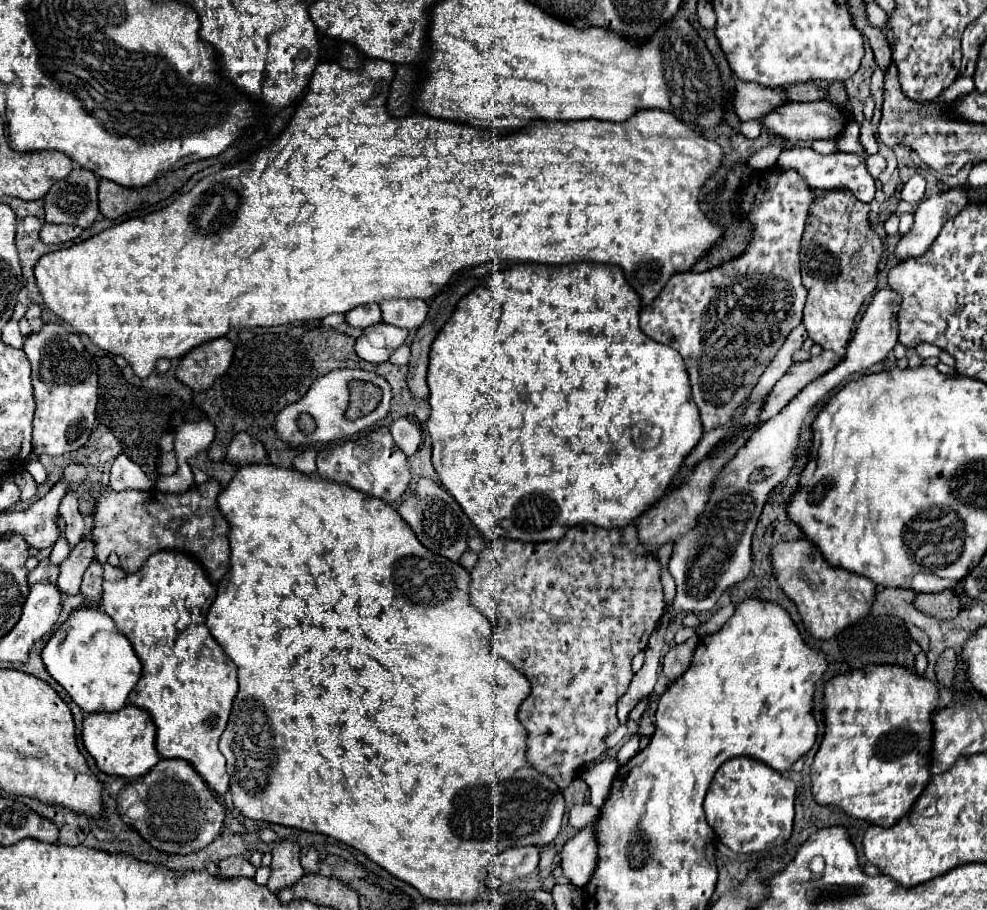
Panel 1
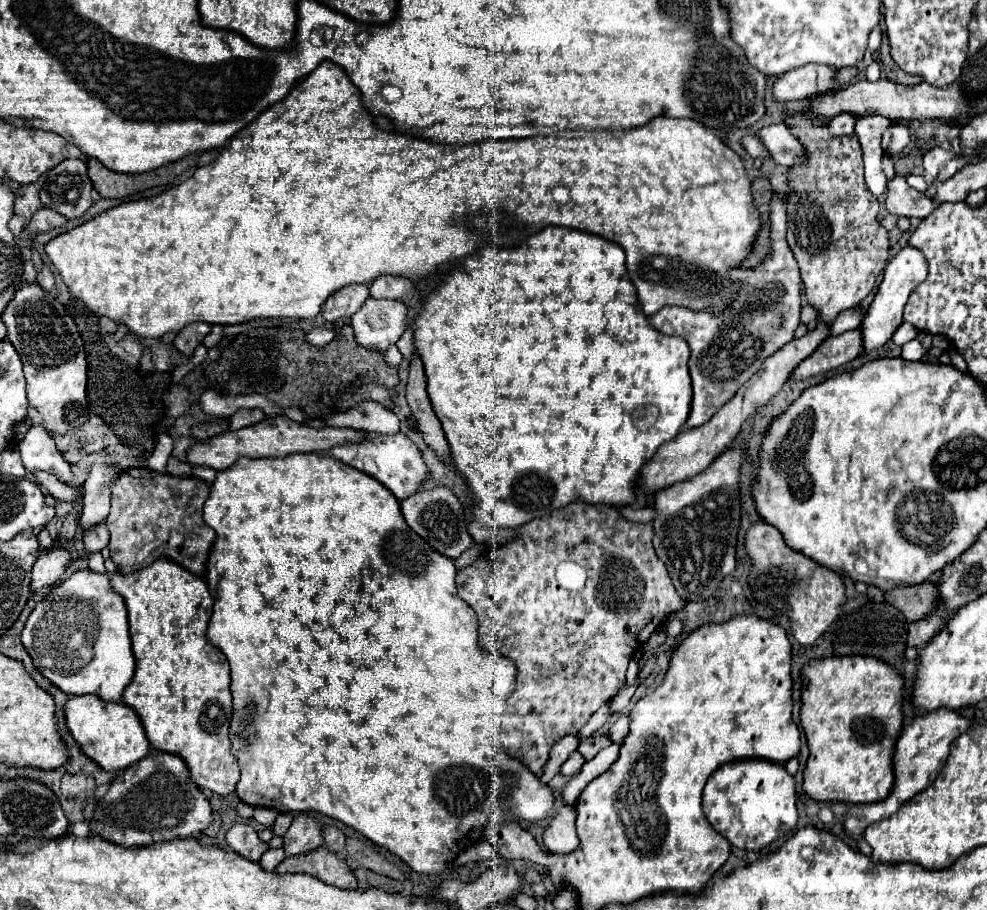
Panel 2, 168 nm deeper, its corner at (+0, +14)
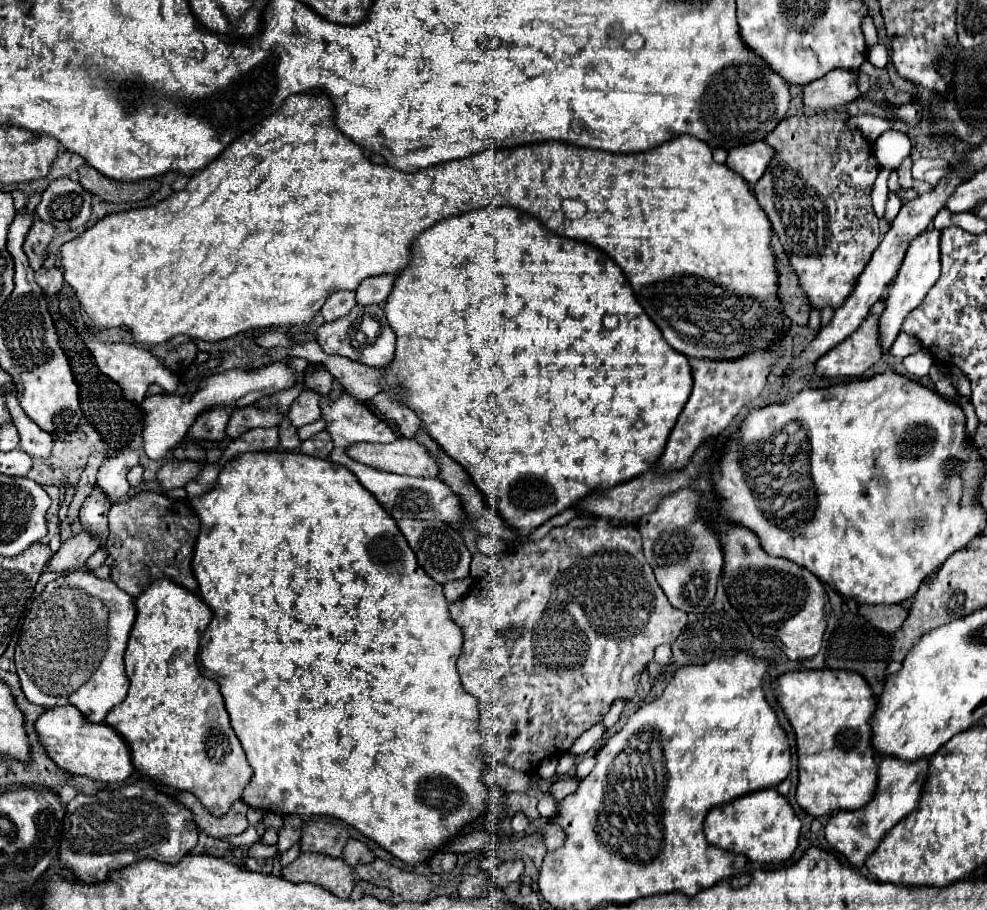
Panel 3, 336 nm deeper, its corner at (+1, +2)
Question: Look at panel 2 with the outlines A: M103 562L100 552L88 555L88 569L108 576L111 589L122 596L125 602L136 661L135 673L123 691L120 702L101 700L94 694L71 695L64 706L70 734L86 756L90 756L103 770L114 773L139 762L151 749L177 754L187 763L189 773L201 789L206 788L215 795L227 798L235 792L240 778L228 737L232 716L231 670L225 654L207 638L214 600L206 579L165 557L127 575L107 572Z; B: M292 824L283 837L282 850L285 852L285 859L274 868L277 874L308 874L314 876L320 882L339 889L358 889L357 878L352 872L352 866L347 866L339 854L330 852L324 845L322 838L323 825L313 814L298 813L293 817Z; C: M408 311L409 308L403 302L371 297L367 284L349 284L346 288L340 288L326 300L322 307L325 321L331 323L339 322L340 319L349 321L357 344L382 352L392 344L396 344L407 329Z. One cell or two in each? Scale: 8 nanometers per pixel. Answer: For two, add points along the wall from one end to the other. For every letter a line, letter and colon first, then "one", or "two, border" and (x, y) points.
A: two, border (121, 701), (126, 703), (140, 719), (148, 744), (152, 748)
B: two, border (324, 845), (306, 853), (301, 853), (298, 856), (291, 855), (286, 857)
C: two, border (370, 296), (359, 309), (348, 320)

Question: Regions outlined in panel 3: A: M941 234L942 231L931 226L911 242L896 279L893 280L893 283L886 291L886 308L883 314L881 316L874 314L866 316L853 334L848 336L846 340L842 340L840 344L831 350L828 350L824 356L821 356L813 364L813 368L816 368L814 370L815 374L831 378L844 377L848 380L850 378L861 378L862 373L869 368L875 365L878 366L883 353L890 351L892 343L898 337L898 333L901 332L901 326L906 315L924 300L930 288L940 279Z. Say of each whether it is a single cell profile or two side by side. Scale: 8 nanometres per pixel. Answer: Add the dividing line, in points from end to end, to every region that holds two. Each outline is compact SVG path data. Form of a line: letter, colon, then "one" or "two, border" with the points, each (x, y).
A: two, border (881, 316), (879, 318), (879, 342), (883, 352)

